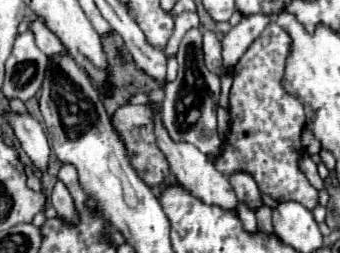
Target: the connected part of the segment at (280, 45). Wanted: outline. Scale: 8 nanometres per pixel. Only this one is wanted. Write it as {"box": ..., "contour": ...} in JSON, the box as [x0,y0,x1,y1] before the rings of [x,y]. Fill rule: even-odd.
{"box":[216,22,318,210],"contour":[[[272,22],[236,64],[228,108],[230,132],[222,154],[216,158],[216,168],[220,168],[224,176],[246,172],[270,198],[278,202],[296,200],[298,204],[304,204],[304,208],[314,210],[318,204],[318,190],[298,168],[298,160],[302,156],[300,134],[306,122],[304,106],[282,88],[288,52],[290,36]]]}

